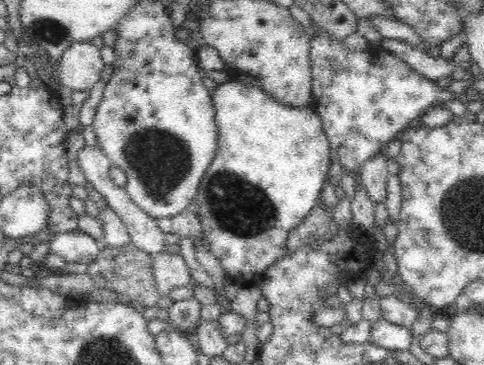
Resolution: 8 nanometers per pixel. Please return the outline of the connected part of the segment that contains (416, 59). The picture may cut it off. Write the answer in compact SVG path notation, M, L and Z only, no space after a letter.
M382 39L380 43L376 44L382 46L383 50L391 52L394 56L398 56L410 68L413 68L418 74L431 81L436 81L438 78L442 78L442 76L448 76L458 72L452 60L446 61L441 56L434 58L432 55L426 53L426 51L406 44L404 41Z

